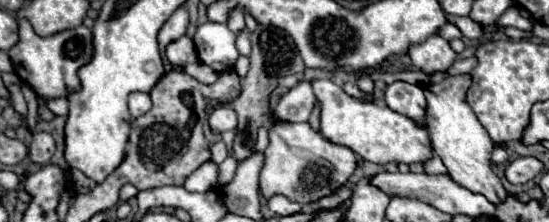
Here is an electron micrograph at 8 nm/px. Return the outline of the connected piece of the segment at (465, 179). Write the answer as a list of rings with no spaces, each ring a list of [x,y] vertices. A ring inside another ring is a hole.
[[[454,75],[446,77],[442,85],[430,85],[430,91],[426,87],[426,127],[430,133],[430,141],[434,141],[434,151],[446,165],[448,175],[464,189],[470,189],[472,193],[482,193],[490,203],[500,205],[502,201],[506,201],[508,193],[490,169],[490,153],[494,149],[494,143],[466,103],[466,91],[470,83],[470,75]]]

